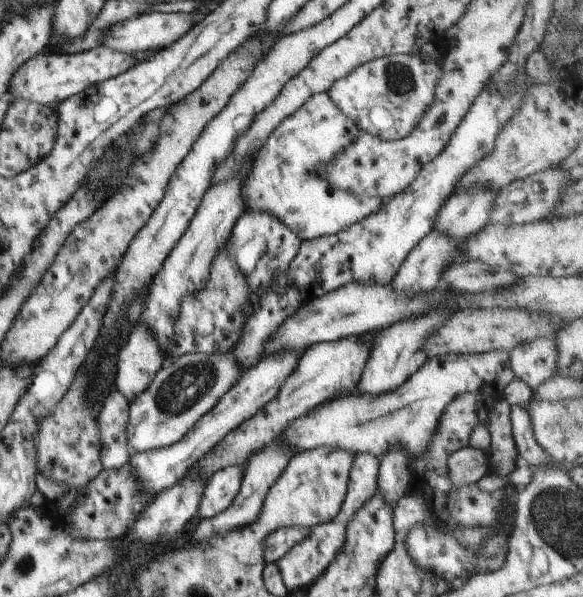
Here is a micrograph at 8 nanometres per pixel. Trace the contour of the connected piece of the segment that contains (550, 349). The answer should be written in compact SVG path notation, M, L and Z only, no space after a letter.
M536 337L509 352L509 365L514 379L525 382L533 392L539 384L556 374L557 360L554 337Z

